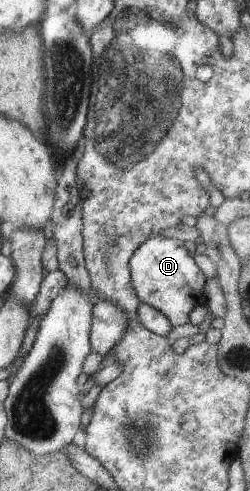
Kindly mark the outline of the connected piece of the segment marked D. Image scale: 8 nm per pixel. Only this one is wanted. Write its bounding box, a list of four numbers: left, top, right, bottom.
[128,235,207,326]

